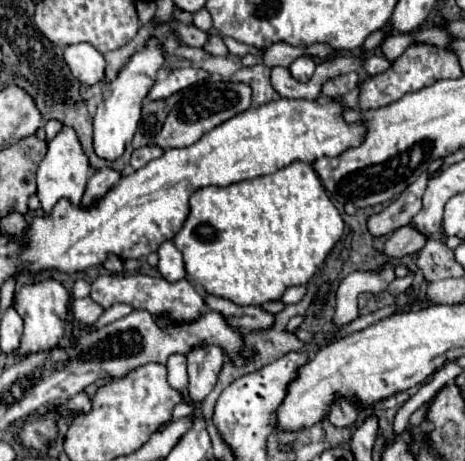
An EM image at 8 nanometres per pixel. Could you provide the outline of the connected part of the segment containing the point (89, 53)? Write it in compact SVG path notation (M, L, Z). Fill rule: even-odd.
M89 43L67 45L65 63L71 67L71 73L85 85L95 85L105 77L105 59Z

